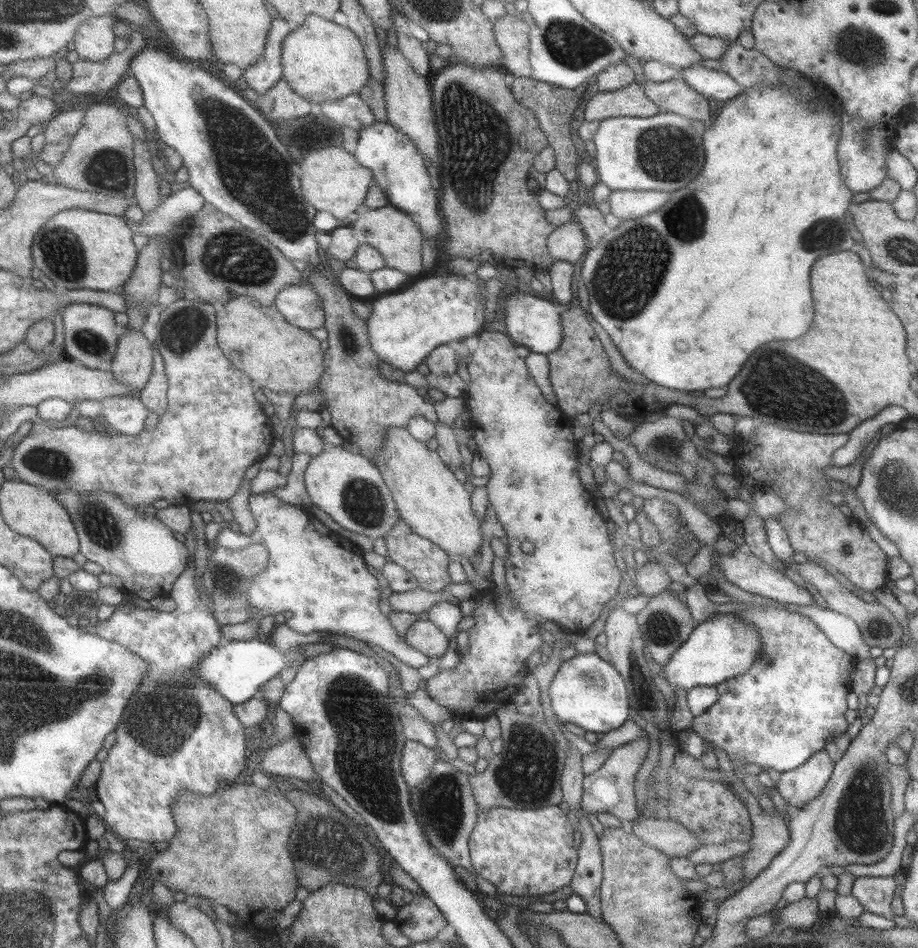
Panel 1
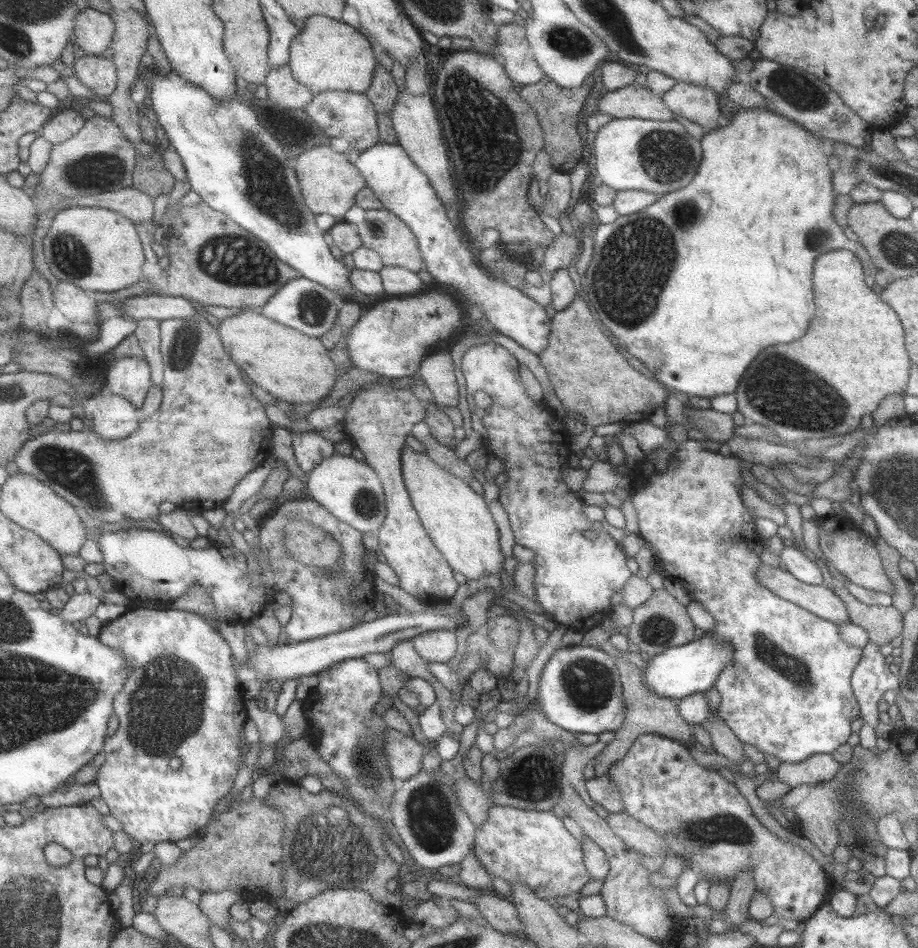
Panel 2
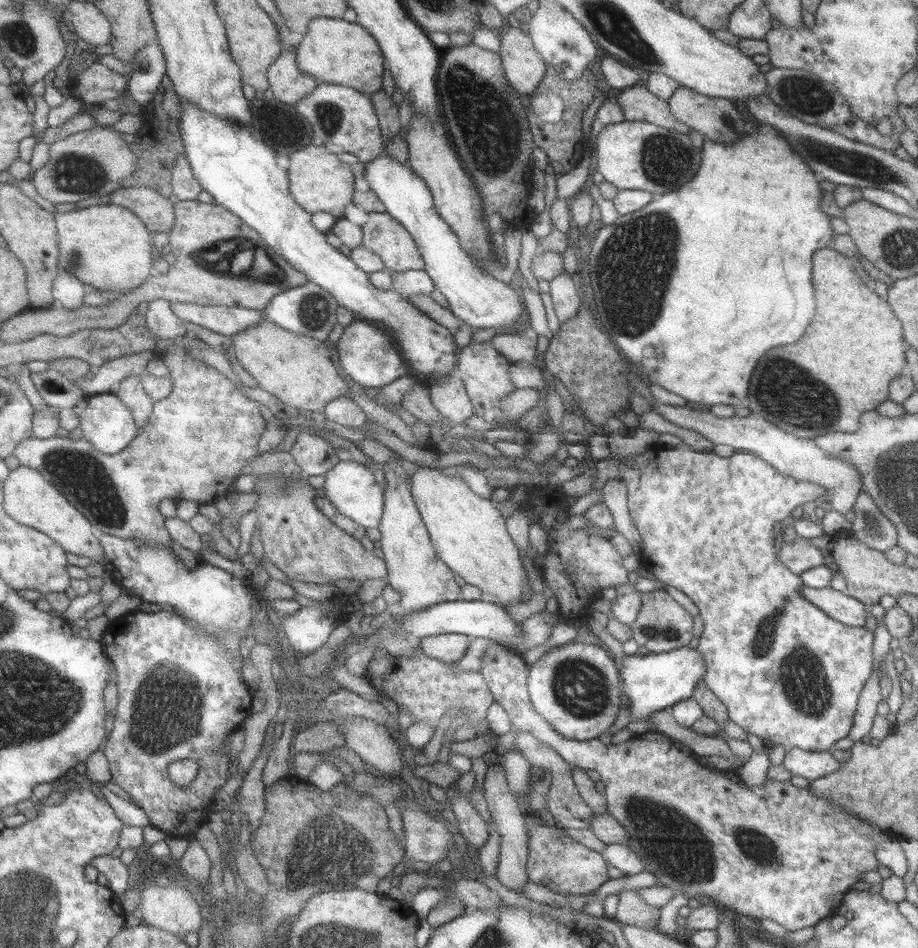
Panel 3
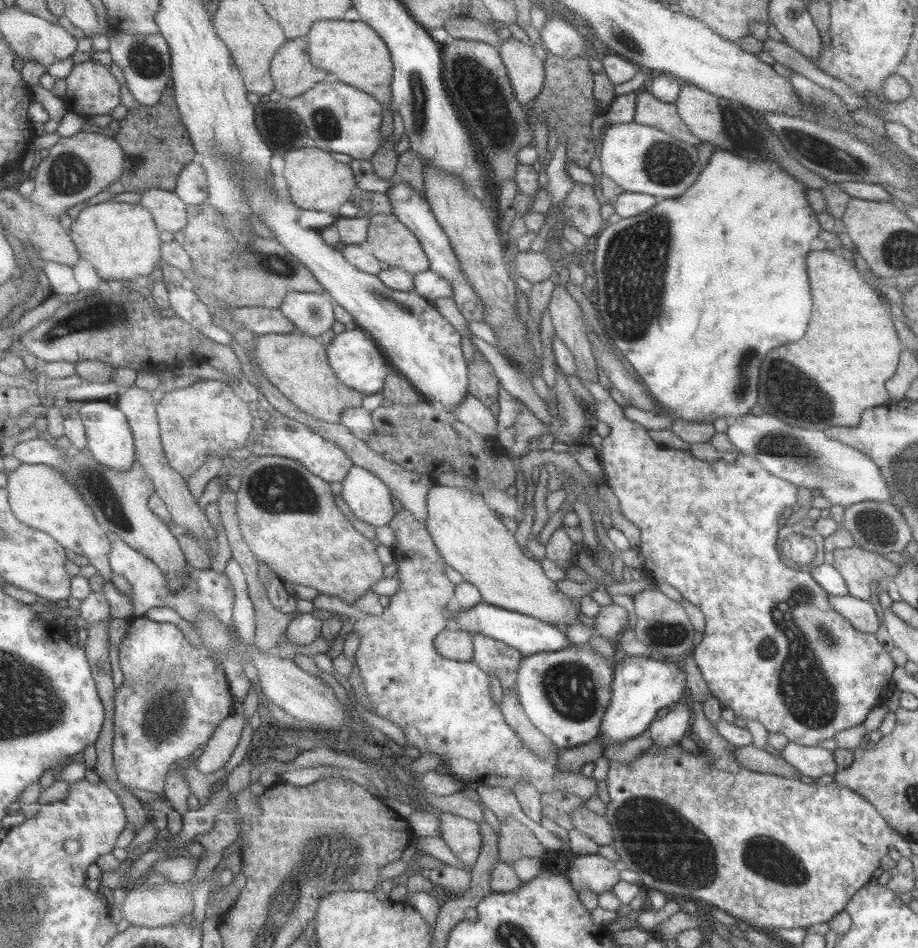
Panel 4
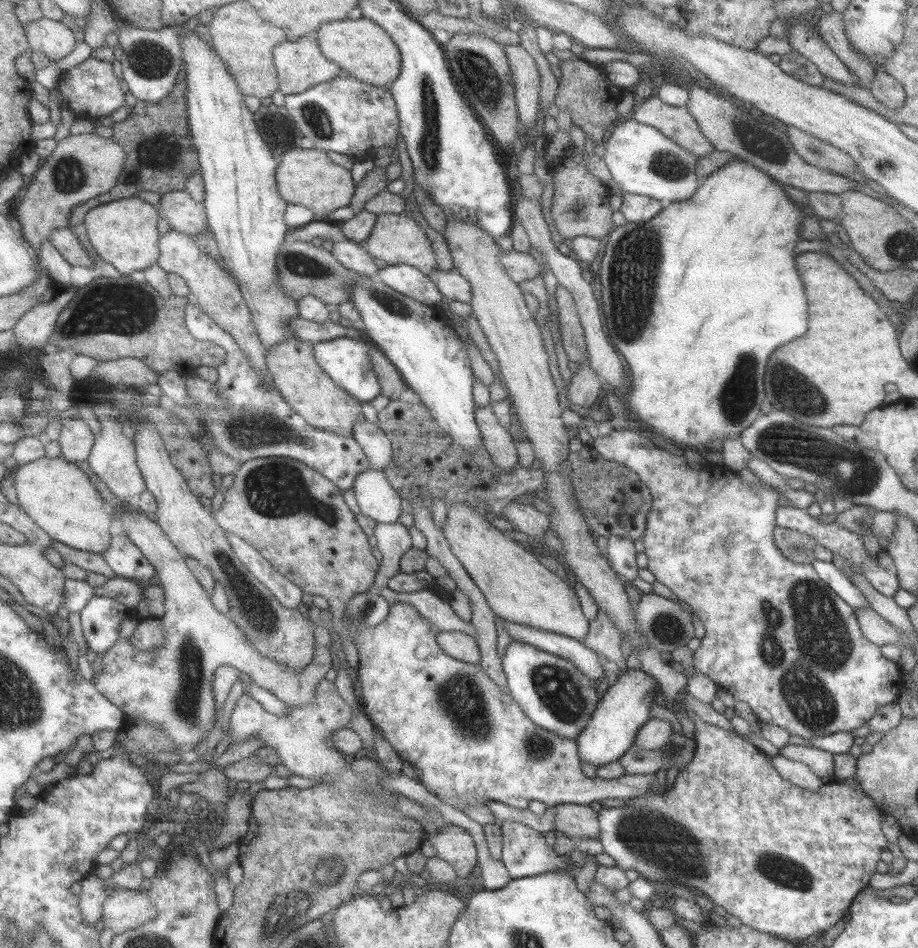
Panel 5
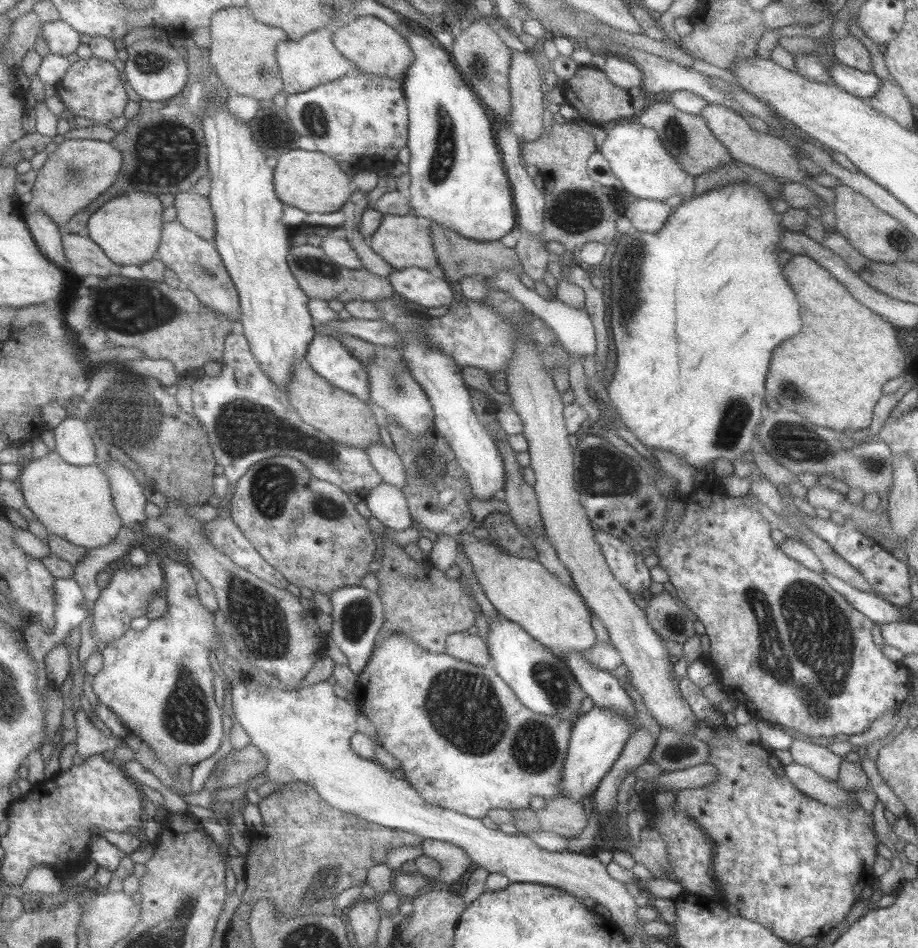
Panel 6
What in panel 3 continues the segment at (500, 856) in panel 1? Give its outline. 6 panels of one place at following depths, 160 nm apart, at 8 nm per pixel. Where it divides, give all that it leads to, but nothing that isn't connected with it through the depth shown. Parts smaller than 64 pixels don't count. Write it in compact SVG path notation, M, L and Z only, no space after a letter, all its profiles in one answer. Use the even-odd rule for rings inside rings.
M522 814L527 829L526 873L529 882L546 886L559 894L584 895L608 879L607 865L601 854L569 838L563 829L547 826L535 814Z

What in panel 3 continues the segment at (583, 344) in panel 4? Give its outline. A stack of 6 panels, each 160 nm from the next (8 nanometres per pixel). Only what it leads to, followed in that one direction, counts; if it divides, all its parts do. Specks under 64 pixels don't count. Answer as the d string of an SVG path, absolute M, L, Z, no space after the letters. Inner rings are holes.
M564 271L547 283L553 310L559 323L563 324L563 322L571 320L577 314L580 306L580 299L575 291L571 275Z

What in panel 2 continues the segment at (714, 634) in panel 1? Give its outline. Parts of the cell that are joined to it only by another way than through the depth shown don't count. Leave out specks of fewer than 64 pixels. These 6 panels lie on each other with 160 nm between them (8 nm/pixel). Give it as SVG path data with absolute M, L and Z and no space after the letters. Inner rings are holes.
M705 632L700 638L691 639L687 644L666 648L661 654L649 657L642 671L646 687L660 697L678 700L694 692L705 692L731 660L732 648L717 635Z

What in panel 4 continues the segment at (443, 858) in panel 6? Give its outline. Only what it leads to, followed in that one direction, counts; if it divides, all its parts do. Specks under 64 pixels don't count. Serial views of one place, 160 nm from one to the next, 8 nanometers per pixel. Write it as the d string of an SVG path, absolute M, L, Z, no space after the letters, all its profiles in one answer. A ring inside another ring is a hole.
M440 813L439 822L439 837L463 864L463 868L472 867L482 844L478 824L449 813Z

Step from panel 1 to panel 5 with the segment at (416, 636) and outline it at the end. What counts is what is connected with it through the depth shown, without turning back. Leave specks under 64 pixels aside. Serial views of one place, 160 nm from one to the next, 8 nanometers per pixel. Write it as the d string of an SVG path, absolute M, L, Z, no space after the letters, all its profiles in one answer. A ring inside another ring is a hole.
M439 631L436 637L436 643L439 648L457 660L477 663L480 660L480 652L475 639L464 632Z

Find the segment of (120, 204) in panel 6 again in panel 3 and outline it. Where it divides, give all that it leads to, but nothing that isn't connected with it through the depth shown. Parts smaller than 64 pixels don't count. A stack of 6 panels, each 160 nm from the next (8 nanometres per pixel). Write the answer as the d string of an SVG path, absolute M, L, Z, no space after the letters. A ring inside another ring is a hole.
M118 204L94 205L55 213L59 237L59 266L98 290L123 295L141 286L155 271L155 233L132 211Z

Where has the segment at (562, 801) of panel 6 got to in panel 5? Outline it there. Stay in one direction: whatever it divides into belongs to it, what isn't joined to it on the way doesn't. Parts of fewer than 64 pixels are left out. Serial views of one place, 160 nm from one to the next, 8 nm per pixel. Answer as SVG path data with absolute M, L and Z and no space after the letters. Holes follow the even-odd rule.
M561 804L554 806L554 831L562 833L571 840L598 840L598 812L587 805Z

